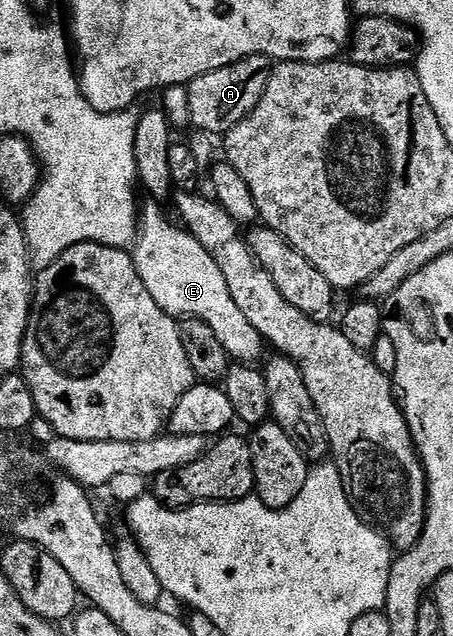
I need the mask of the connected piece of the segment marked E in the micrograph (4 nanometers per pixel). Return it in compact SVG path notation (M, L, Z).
M149 204L141 206L138 223L139 234L132 246L134 266L140 279L144 279L144 287L148 287L148 295L152 295L152 299L156 299L156 303L160 303L160 307L165 313L169 313L175 319L198 317L204 323L208 323L208 327L212 327L212 331L216 331L216 339L220 339L220 343L224 343L224 351L228 351L235 362L257 362L257 357L261 355L262 349L264 350L262 336L258 334L256 327L252 327L252 323L248 323L248 319L240 311L240 307L236 307L232 294L228 292L228 283L224 283L224 274L221 273L220 267L216 267L216 259L212 259L212 255L208 255L208 251L204 251L204 247L200 247L200 243L196 243L193 235L187 233L173 220L170 222L166 218L161 204Z

